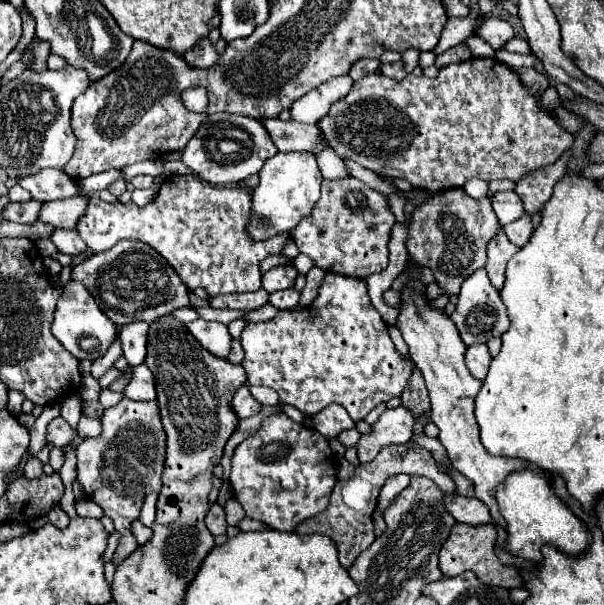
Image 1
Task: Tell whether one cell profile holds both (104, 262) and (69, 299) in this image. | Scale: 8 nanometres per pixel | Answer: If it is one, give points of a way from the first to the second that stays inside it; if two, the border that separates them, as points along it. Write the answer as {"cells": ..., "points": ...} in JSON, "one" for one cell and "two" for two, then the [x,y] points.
{"cells":"two","points":[[72,280],[82,282],[86,286],[90,294],[93,294],[94,300],[99,304],[99,307],[117,326]]}

